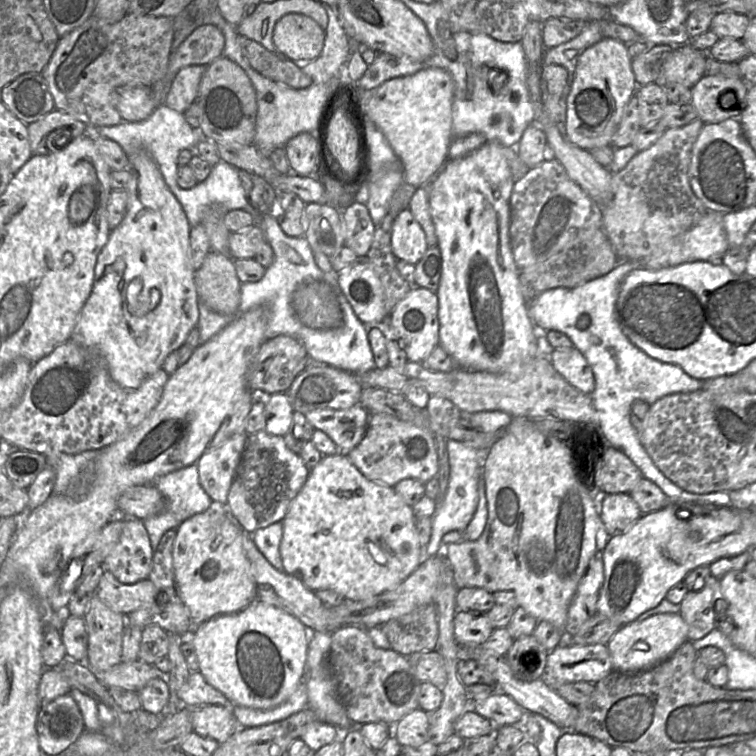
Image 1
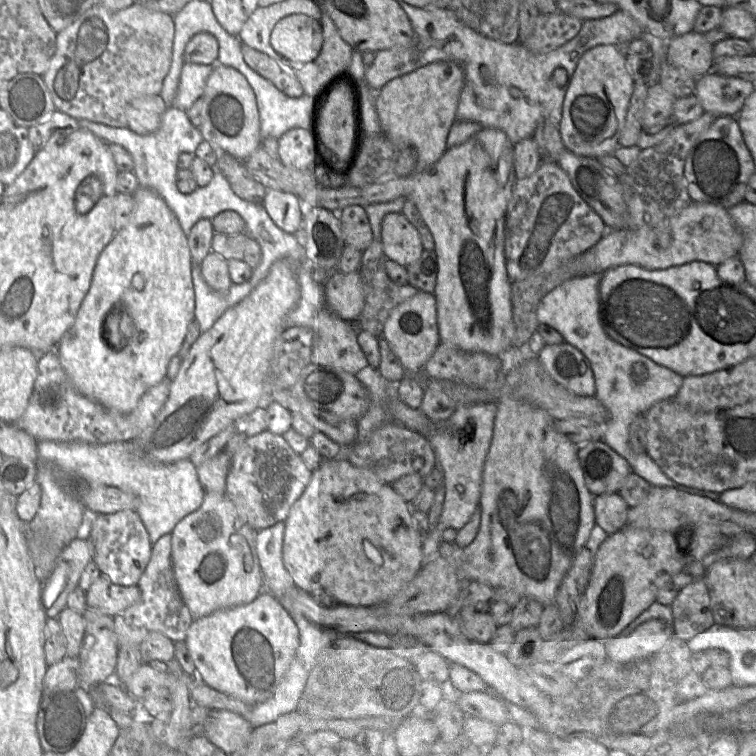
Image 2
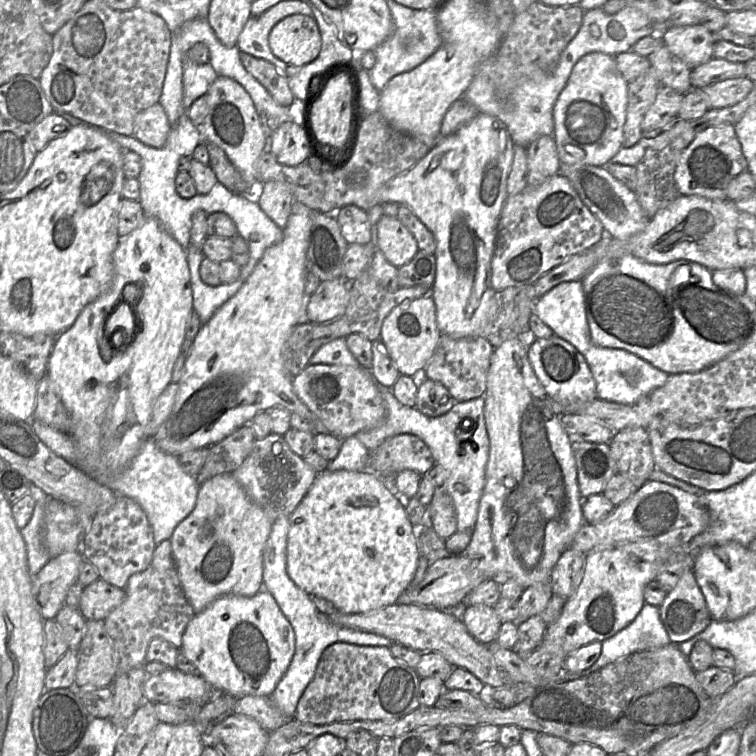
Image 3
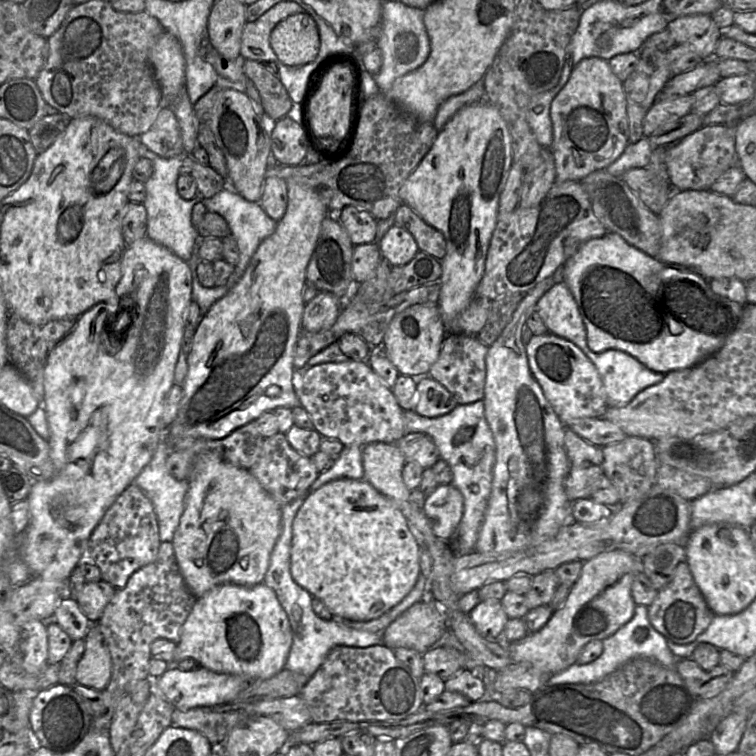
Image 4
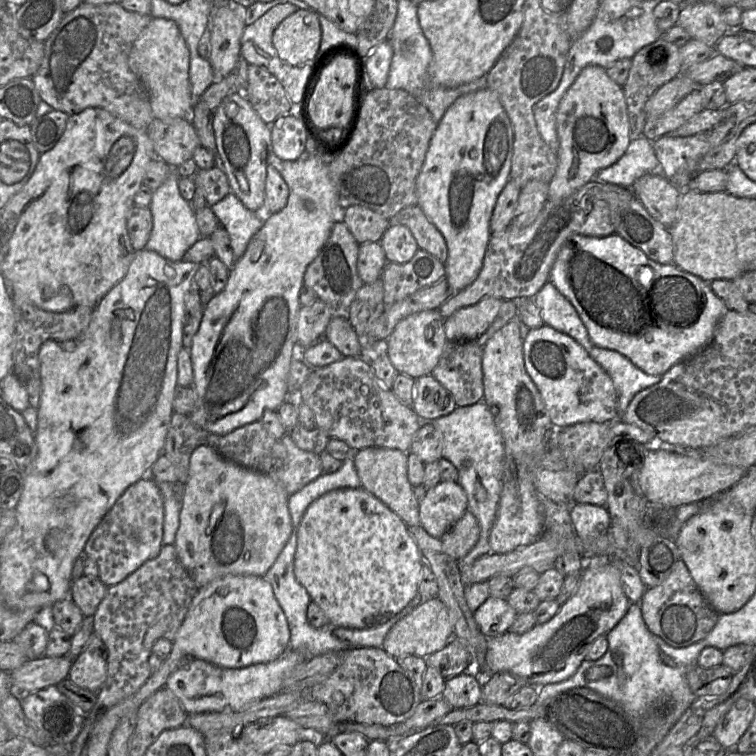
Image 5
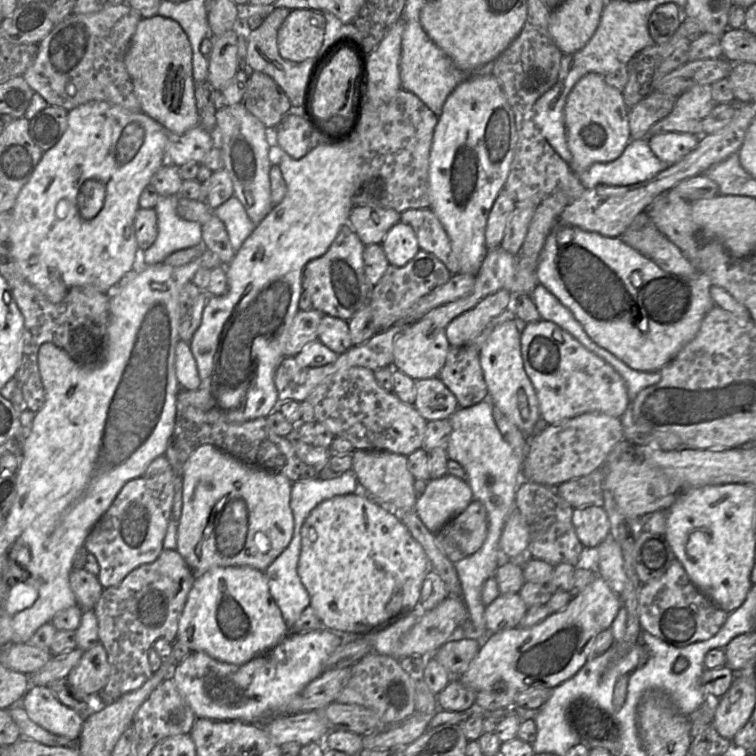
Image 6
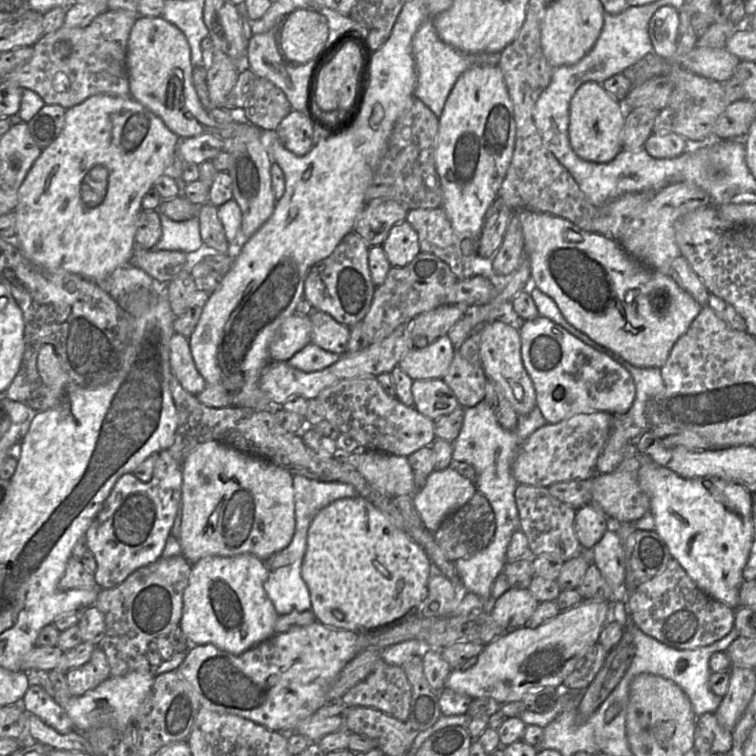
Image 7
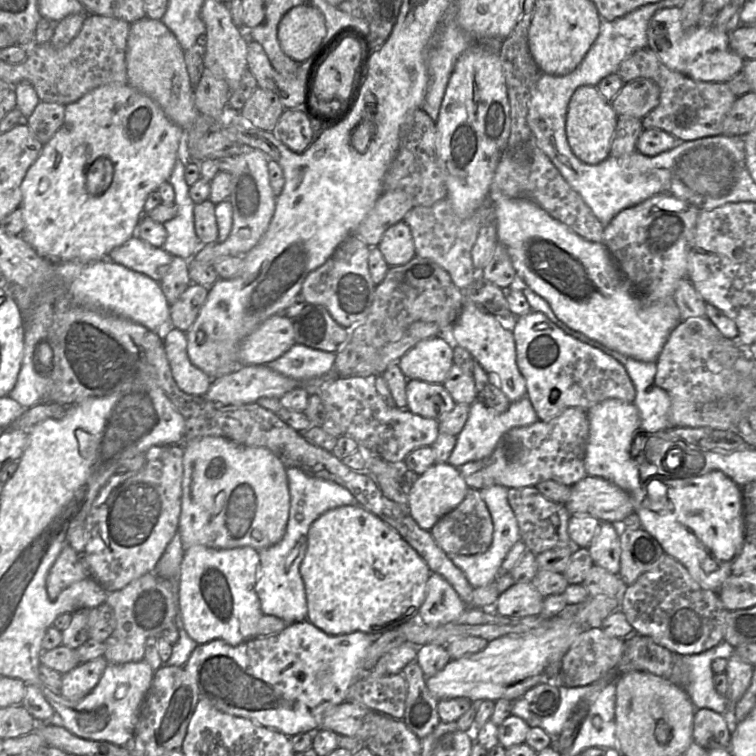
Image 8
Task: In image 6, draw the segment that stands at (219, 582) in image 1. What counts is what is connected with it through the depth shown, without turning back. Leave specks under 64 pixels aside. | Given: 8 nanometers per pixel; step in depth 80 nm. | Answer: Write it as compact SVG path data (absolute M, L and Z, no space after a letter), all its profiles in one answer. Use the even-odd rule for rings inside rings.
M212 444L196 448L184 464L181 480L183 507L176 538L176 550L194 575L227 566L249 566L264 572L293 536L294 518L290 508L292 484L286 476L247 464Z

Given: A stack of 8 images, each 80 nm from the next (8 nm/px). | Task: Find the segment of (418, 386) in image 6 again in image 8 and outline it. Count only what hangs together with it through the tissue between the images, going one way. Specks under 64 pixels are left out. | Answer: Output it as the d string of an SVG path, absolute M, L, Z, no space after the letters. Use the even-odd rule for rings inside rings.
M409 379L406 384L407 409L413 414L439 421L455 407L442 384Z

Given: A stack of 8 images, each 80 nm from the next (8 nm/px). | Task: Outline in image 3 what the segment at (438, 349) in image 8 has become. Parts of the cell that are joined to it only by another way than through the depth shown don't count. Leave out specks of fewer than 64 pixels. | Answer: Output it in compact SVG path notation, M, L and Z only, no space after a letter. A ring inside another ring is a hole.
M432 296L407 300L395 307L384 320L380 339L401 375L412 376L425 369L438 346L441 332L437 326L436 306Z

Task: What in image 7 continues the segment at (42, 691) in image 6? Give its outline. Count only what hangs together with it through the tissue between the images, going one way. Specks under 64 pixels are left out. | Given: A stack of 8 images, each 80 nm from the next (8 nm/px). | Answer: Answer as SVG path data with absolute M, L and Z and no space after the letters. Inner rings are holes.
M30 685L20 705L61 734L74 731L74 725L56 701L39 685Z

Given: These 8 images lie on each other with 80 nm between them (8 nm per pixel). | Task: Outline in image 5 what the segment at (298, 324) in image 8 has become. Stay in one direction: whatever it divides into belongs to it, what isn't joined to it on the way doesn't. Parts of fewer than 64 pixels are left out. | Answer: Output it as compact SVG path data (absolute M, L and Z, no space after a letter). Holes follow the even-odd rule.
M334 315L323 338L333 344L344 357L359 357L363 340L357 335L344 315Z

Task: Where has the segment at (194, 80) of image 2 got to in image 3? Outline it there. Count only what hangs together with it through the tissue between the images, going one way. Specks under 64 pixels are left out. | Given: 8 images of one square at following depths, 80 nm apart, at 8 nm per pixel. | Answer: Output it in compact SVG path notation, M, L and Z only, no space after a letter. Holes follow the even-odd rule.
M187 53L183 63L183 107L187 110L200 96L207 93L218 75L210 63L197 64L192 62Z

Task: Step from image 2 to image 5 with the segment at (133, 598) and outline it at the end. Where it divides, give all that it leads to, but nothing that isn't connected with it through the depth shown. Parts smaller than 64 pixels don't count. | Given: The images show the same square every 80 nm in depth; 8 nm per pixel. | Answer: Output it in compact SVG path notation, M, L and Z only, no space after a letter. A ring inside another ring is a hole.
M82 575L72 581L70 599L81 610L85 618L92 619L107 588L98 577Z

